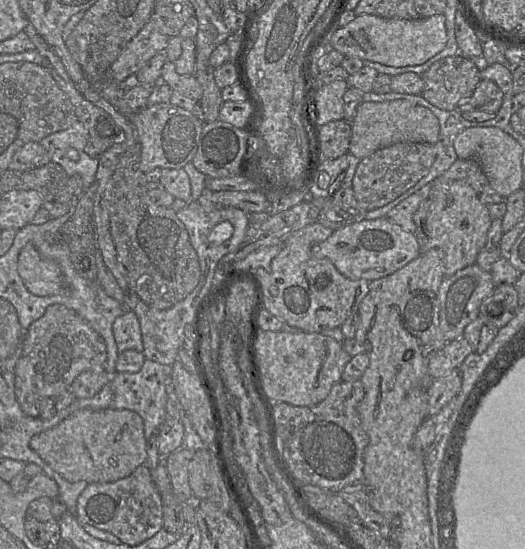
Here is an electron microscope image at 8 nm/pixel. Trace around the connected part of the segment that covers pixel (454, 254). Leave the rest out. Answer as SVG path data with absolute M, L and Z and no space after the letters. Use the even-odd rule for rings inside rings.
M465 182L435 185L413 215L420 252L438 247L445 254L444 278L476 262L492 223L488 207Z

